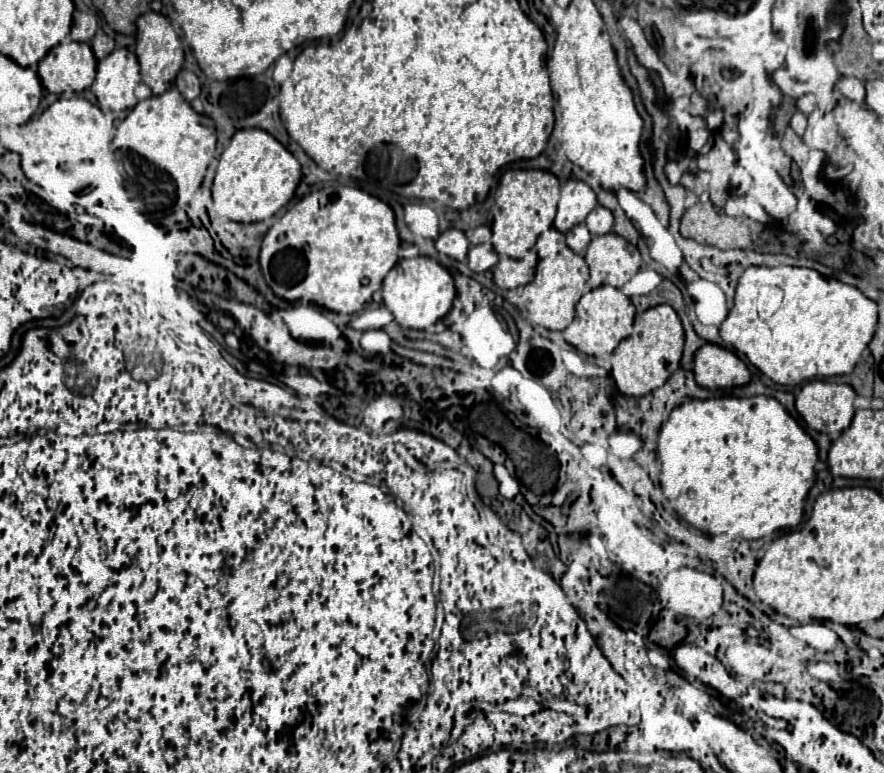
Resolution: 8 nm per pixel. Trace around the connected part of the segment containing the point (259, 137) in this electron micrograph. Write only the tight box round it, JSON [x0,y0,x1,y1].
[213,128,301,222]

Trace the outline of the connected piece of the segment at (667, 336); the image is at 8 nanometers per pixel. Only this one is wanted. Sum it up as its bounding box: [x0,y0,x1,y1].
[611,306,683,396]

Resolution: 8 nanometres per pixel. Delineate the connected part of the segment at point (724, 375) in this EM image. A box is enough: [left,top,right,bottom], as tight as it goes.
[695,344,751,388]

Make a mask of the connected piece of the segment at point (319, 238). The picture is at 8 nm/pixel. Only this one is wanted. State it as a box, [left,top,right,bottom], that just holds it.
[259,186,399,314]

